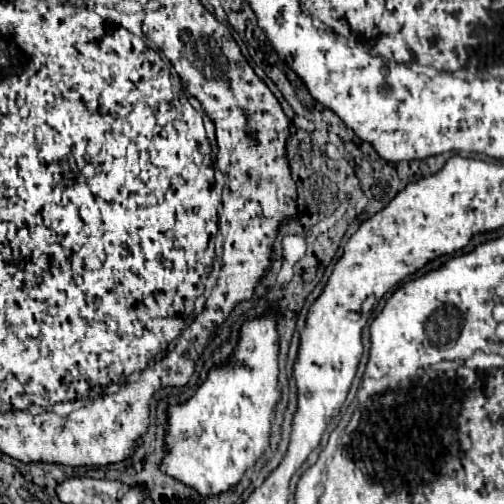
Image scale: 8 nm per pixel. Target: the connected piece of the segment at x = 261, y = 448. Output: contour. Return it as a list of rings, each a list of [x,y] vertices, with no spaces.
[[[266,313],[264,317],[246,321],[242,325],[242,339],[238,341],[234,363],[224,367],[214,367],[208,373],[208,379],[198,387],[198,391],[182,405],[168,409],[168,429],[166,429],[166,445],[168,455],[162,461],[162,469],[194,487],[200,495],[220,495],[222,491],[234,487],[248,467],[256,463],[256,459],[268,449],[270,441],[270,423],[272,409],[278,401],[278,333],[276,333],[276,315]]]

